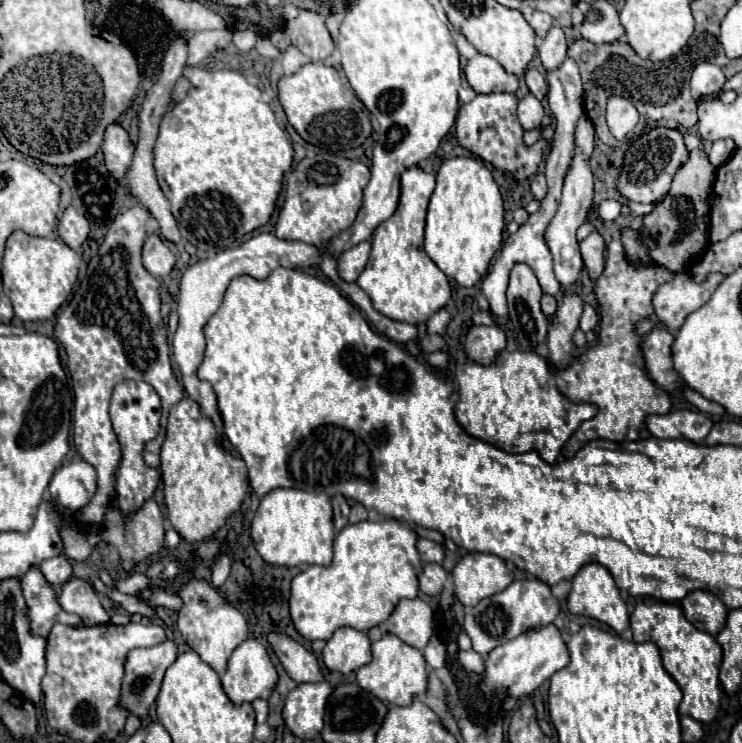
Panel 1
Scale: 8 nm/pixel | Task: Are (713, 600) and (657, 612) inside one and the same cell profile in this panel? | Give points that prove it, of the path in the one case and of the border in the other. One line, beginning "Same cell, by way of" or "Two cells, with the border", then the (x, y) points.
Two cells, with the border (679, 603), (689, 623), (692, 623), (699, 631), (705, 631), (705, 633), (716, 637)

